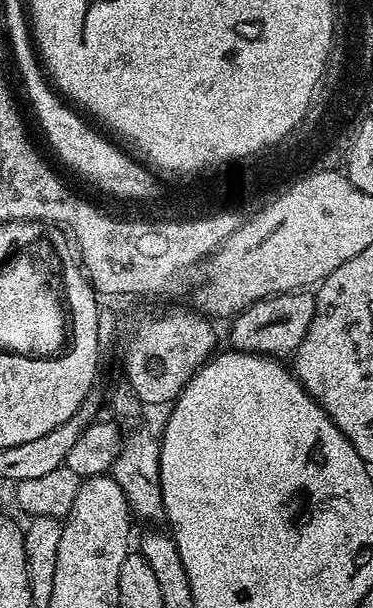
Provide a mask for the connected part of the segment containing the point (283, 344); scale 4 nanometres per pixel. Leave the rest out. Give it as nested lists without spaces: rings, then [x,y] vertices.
[[[310,293],[274,294],[271,298],[257,300],[251,306],[234,315],[231,326],[230,349],[244,350],[247,354],[268,356],[294,355],[295,350],[309,332],[309,324],[315,315],[315,299]]]

